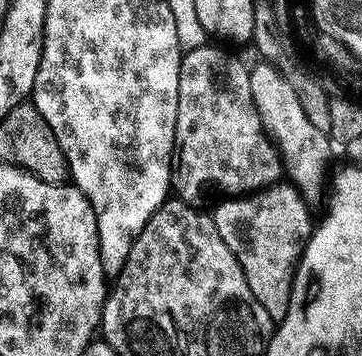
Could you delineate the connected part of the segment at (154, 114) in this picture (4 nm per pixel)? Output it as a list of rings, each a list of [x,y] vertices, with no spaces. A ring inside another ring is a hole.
[[[169,37],[169,41],[165,41],[165,53],[169,53],[169,57],[165,57],[165,61],[149,61],[149,65],[125,65],[125,69],[157,69],[157,73],[161,73],[161,77],[39,77],[35,75],[31,104],[37,108],[39,115],[43,115],[43,119],[47,119],[47,127],[51,127],[51,131],[55,131],[55,139],[59,139],[59,147],[69,164],[69,177],[72,184],[81,190],[81,194],[89,200],[95,211],[97,234],[99,235],[99,255],[105,276],[109,279],[116,278],[120,273],[121,268],[127,263],[127,255],[131,255],[131,247],[135,243],[139,231],[143,231],[143,227],[147,227],[147,219],[151,219],[153,212],[166,201],[171,193],[171,170],[175,160],[173,140],[175,139],[175,115],[179,111],[179,67],[182,55],[182,53],[173,53],[173,37]]]

